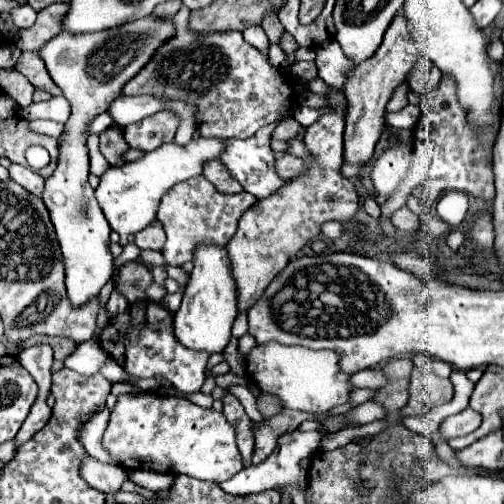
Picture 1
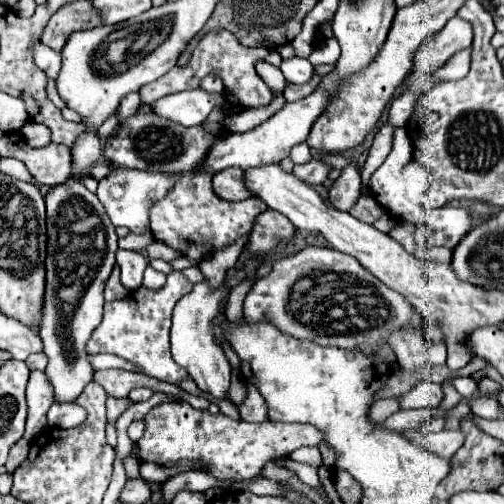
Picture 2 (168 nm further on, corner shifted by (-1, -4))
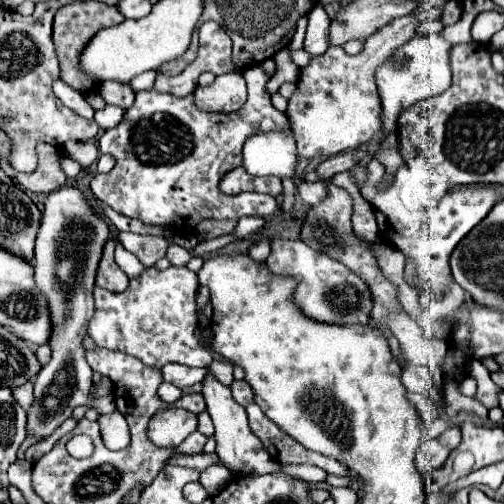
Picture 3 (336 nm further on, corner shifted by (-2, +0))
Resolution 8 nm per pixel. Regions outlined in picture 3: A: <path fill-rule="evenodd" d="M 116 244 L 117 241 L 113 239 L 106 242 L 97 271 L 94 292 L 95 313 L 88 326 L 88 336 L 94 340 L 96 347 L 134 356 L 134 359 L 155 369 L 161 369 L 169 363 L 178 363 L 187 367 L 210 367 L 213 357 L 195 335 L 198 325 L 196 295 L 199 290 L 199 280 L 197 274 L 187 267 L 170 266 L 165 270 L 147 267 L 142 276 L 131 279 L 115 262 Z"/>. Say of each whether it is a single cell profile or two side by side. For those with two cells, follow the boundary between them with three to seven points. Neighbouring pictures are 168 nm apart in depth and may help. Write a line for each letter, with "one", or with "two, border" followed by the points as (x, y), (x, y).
A: two, border (131, 279), (127, 287), (119, 292), (110, 291), (99, 286), (96, 287)

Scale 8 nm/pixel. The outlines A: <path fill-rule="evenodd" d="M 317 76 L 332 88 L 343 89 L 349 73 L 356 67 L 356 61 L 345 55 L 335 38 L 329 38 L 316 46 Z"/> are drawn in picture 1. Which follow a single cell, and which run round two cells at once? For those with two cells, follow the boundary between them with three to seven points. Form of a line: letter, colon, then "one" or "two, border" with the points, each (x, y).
A: one

